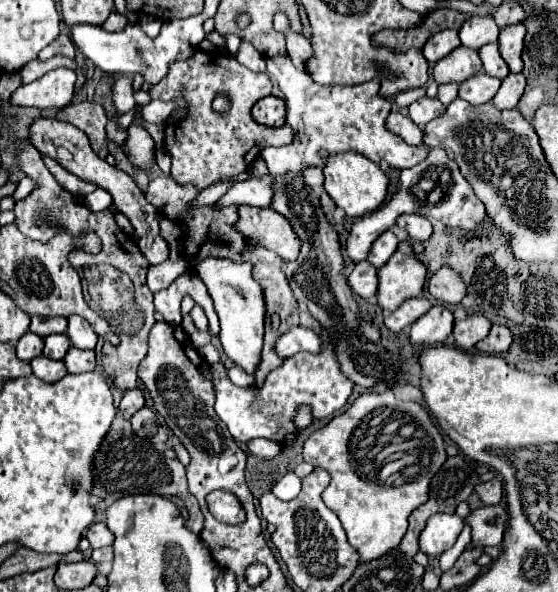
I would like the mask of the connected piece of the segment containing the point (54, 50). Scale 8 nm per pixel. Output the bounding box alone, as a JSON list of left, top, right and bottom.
[39,34,75,58]

